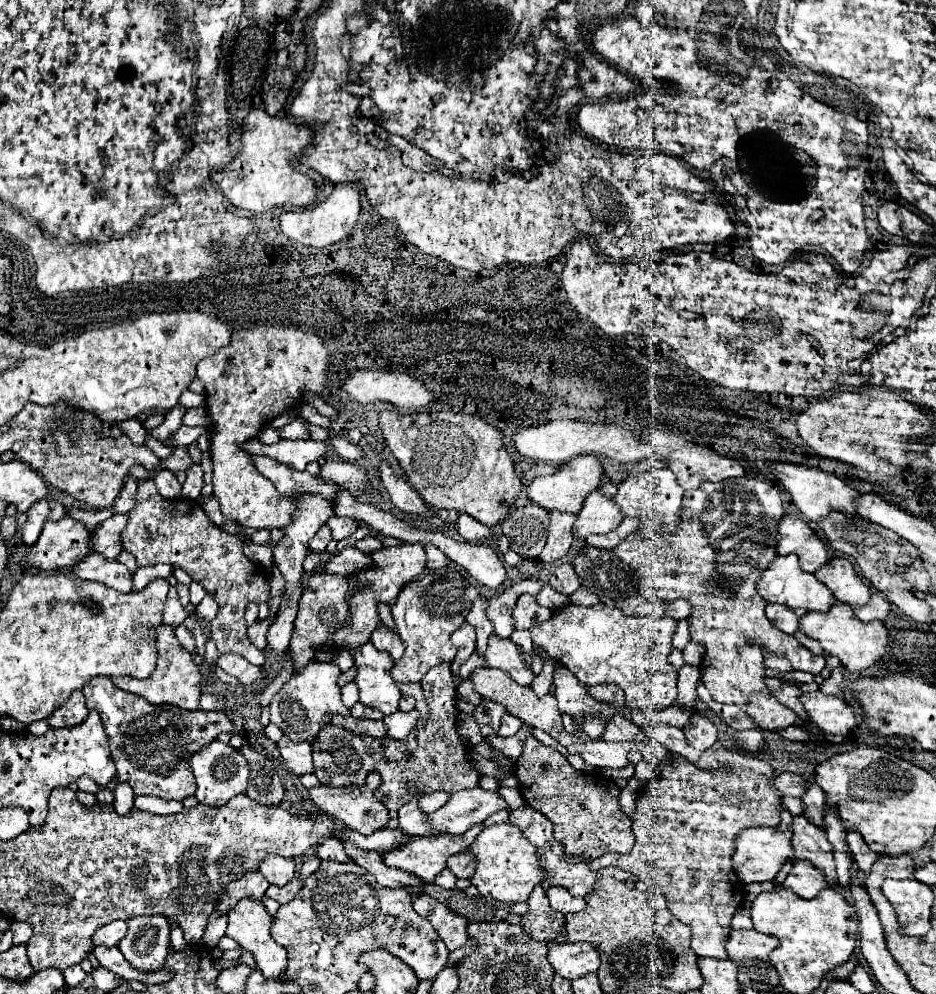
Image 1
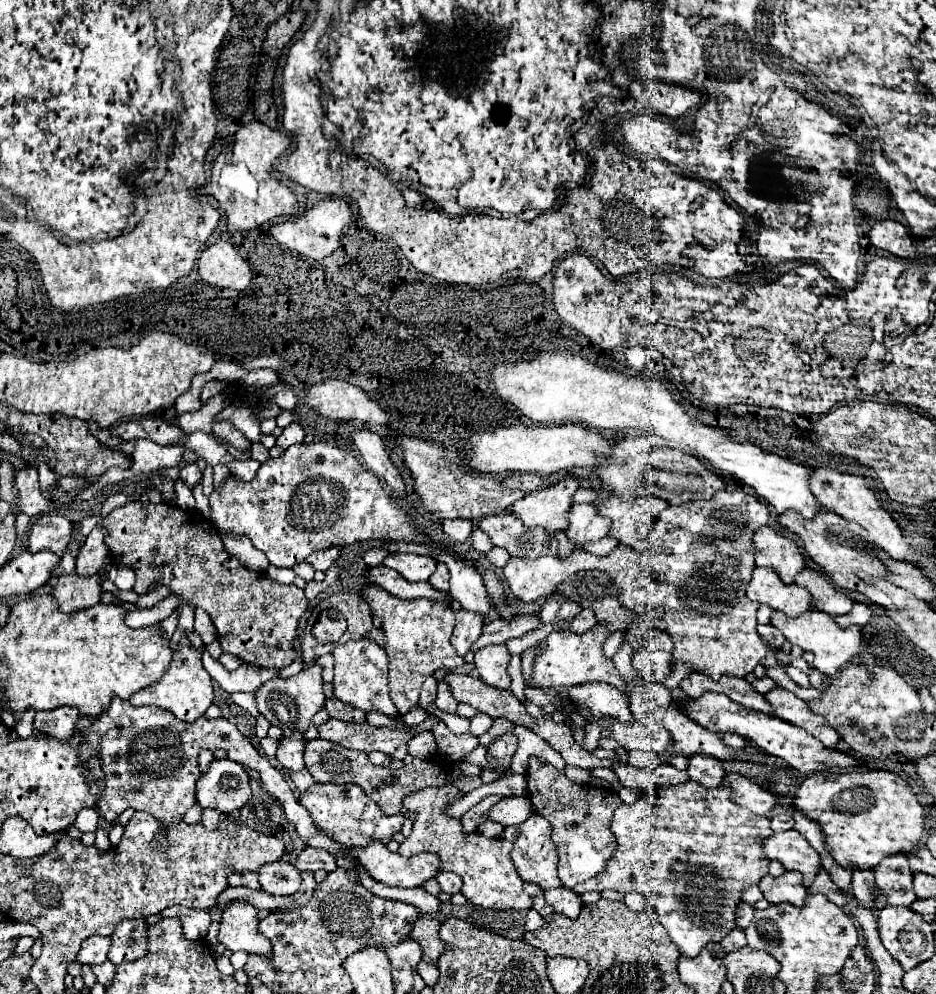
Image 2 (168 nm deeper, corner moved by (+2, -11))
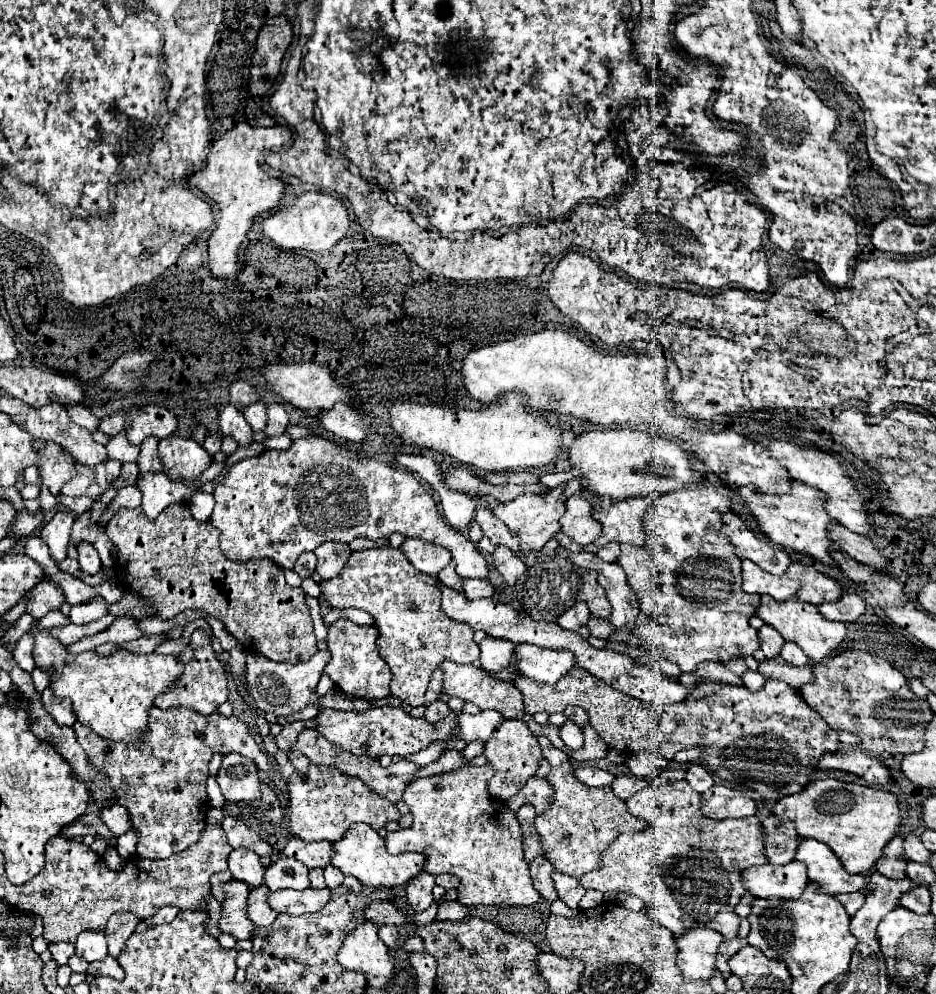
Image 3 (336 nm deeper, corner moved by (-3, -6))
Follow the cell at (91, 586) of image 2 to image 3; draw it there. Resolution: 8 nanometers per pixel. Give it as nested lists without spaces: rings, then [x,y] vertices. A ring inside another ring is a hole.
[[[44,579],[40,581],[32,591],[28,591],[28,605],[26,605],[26,613],[30,613],[34,619],[44,617],[48,611],[52,609],[60,609],[60,603],[64,599],[62,589]]]

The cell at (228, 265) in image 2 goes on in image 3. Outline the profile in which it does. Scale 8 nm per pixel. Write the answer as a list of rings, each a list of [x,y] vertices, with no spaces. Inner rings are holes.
[[[248,123],[234,125],[222,139],[212,145],[208,153],[208,163],[202,171],[190,177],[190,183],[208,195],[218,205],[218,223],[216,229],[208,237],[208,255],[210,255],[210,269],[212,275],[218,279],[232,279],[238,273],[236,265],[236,251],[250,231],[256,215],[270,211],[280,205],[284,183],[266,175],[260,167],[260,161],[266,151],[286,145],[292,133],[288,127],[250,127]]]

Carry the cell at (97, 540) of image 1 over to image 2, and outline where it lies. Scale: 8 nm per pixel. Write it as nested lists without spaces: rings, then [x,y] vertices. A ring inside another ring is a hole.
[[[97,526],[85,540],[77,556],[77,572],[79,574],[97,574],[105,564],[109,564],[109,548],[105,544],[107,530]]]

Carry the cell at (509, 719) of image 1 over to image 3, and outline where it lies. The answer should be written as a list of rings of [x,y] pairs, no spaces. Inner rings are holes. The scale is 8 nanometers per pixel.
[[[504,719],[490,735],[490,739],[484,745],[484,755],[488,759],[488,763],[494,765],[496,775],[490,779],[488,789],[496,799],[510,799],[516,795],[516,791],[526,783],[528,777],[532,777],[542,761],[542,747],[538,745],[536,737],[530,733],[530,729],[526,729],[526,725],[522,721],[514,721],[514,719]]]

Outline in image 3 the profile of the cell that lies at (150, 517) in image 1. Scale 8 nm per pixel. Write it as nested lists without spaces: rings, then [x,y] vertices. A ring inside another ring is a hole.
[[[186,503],[168,505],[154,521],[144,515],[142,507],[122,509],[106,525],[106,535],[116,547],[118,579],[126,583],[142,601],[150,601],[152,611],[160,619],[172,619],[188,609],[204,609],[210,617],[222,621],[222,625],[244,645],[246,651],[262,653],[274,661],[294,663],[308,661],[318,651],[310,611],[304,601],[306,593],[302,589],[292,589],[284,579],[284,571],[272,561],[226,561],[218,549],[218,529],[214,529],[208,521],[194,521]]]

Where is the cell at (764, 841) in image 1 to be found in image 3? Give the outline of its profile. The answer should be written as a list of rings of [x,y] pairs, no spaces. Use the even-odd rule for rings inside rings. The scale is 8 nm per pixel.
[[[800,841],[796,859],[808,867],[808,877],[818,883],[820,893],[840,895],[866,889],[866,877],[846,873],[838,857],[834,857],[830,849],[818,841]]]

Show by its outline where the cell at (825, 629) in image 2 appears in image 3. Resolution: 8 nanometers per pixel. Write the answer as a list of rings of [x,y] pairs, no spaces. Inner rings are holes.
[[[762,595],[760,597],[760,605],[756,609],[756,615],[770,627],[774,627],[782,637],[784,641],[790,641],[790,643],[796,643],[814,663],[818,661],[824,661],[826,657],[830,657],[836,647],[844,641],[846,637],[846,627],[844,623],[838,623],[838,621],[830,621],[826,619],[824,615],[818,613],[818,609],[810,603],[804,603],[796,597],[790,597],[786,601],[774,601],[772,597],[766,597]]]

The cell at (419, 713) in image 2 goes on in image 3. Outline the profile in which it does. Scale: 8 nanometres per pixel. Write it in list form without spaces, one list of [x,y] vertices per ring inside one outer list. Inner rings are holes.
[[[438,699],[438,701],[434,701],[432,705],[428,705],[424,719],[430,721],[430,723],[438,723],[438,721],[442,721],[444,717],[448,717],[448,713],[450,713],[448,703],[446,703],[444,699]]]

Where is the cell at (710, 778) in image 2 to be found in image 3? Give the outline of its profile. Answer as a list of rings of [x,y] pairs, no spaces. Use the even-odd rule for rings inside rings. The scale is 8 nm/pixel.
[[[696,763],[688,767],[688,771],[686,771],[686,781],[688,781],[690,787],[692,787],[694,791],[698,791],[698,793],[704,793],[706,789],[710,789],[710,787],[714,785],[712,773],[708,773],[706,767],[696,765]]]

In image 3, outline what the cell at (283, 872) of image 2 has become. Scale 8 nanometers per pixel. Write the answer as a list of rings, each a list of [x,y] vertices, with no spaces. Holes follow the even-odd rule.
[[[278,859],[274,861],[264,875],[266,885],[270,887],[270,891],[278,891],[278,889],[308,889],[310,887],[310,879],[308,879],[308,867],[302,865],[300,861],[294,859]]]

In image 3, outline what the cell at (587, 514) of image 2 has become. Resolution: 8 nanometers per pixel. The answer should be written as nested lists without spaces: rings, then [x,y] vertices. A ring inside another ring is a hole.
[[[572,495],[566,499],[566,513],[560,519],[560,531],[580,545],[590,545],[602,527],[592,519],[592,505],[584,497]]]

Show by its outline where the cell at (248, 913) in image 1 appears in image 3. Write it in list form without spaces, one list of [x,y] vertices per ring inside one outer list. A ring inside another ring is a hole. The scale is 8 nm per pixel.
[[[228,881],[222,885],[224,889],[224,901],[220,903],[222,913],[218,927],[222,933],[228,933],[236,939],[250,939],[254,923],[246,917],[246,903],[250,887],[242,881]]]

